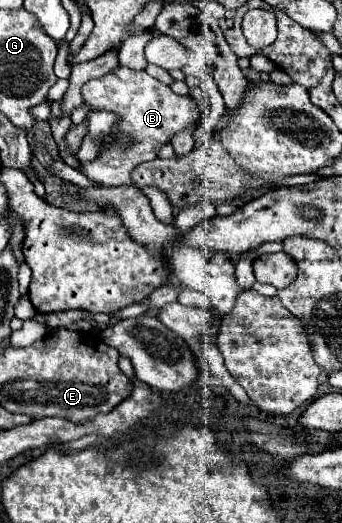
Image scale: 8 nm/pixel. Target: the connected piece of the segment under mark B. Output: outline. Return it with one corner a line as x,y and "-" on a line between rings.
117,66
111,74
105,74
103,78
95,78
87,82
81,90
83,102
89,106
89,110
107,110
119,116
119,122
115,124
111,140
99,146
99,154
91,162
81,162
77,158
79,146
83,138
89,134
87,120
81,124
71,124
69,132
65,134
65,150
71,154
77,162
81,172
95,184
101,186
121,186
131,184
131,170
143,162
155,160
155,154
171,142
171,138
179,132
185,132
191,126
197,126
201,122
201,108
199,102
193,96
181,96
175,94
167,84
151,78
145,70
133,70
127,66

